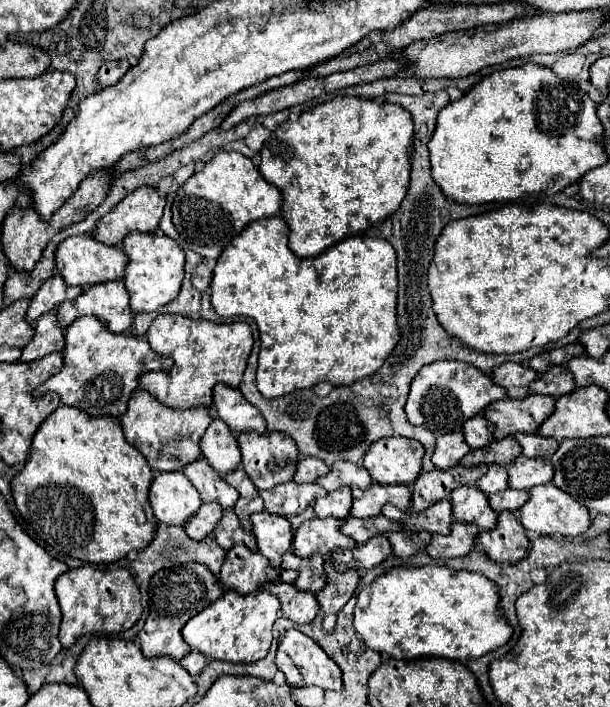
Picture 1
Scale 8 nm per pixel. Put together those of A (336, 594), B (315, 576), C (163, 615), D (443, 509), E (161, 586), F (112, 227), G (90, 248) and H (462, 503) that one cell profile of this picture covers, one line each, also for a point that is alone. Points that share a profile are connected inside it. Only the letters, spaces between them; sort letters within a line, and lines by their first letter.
A
B
C E
D
F
G
H

